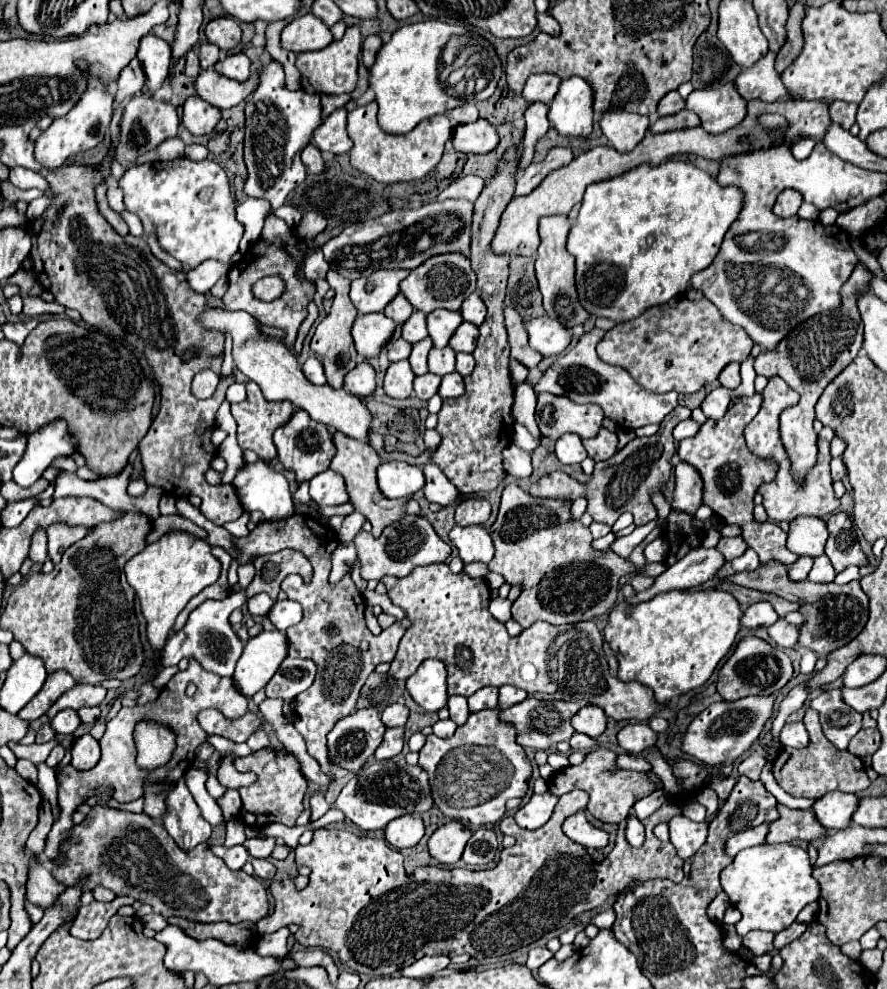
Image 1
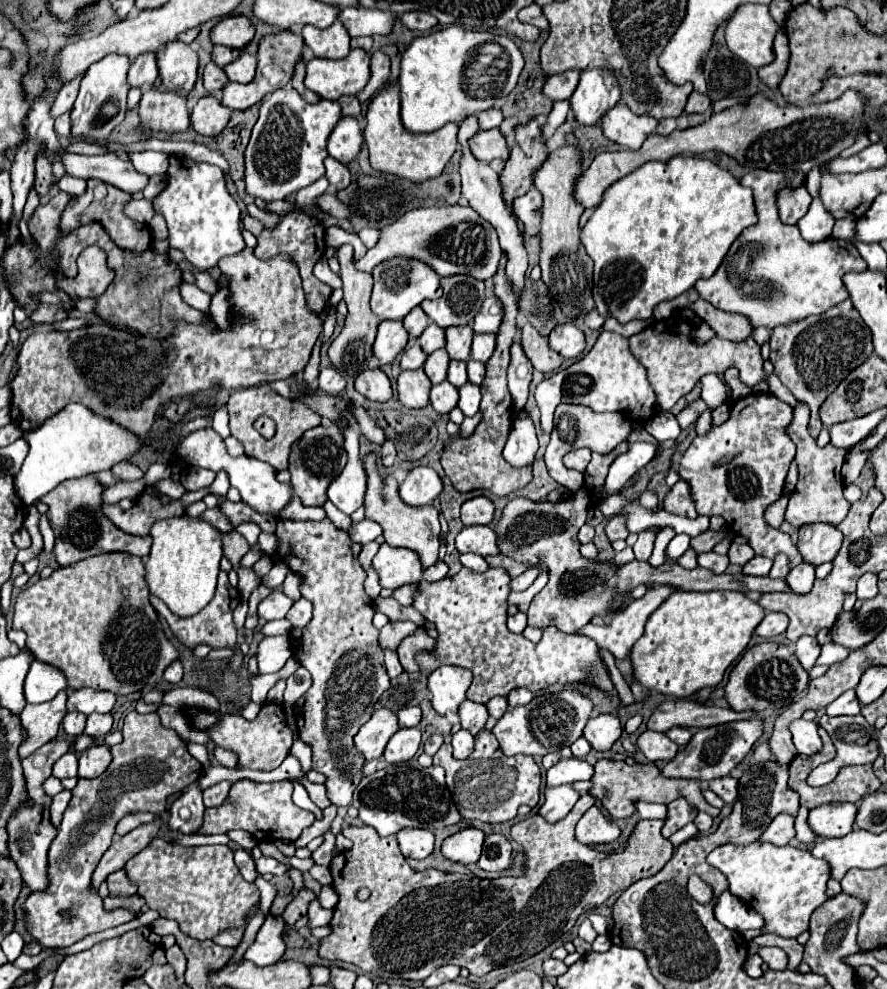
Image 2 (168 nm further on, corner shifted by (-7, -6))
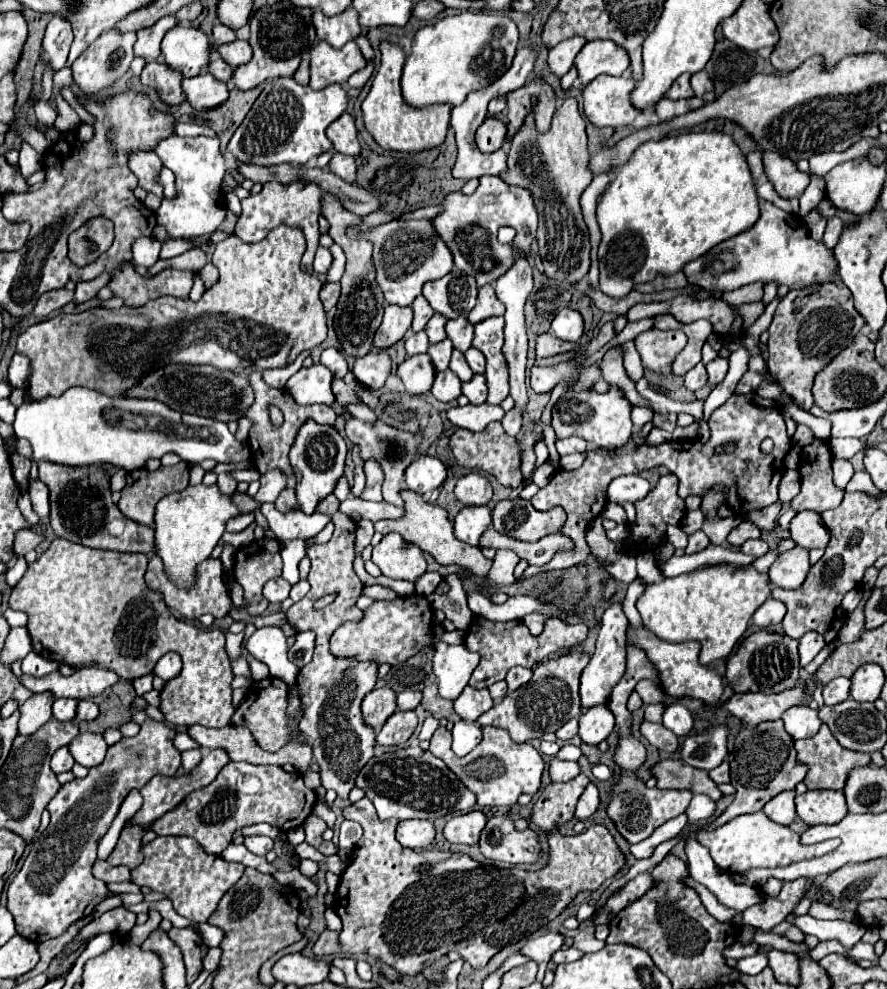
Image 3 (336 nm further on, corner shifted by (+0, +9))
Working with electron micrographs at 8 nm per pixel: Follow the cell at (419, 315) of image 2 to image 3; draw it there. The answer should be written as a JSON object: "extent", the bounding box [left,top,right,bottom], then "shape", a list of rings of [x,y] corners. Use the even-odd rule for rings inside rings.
{"extent":[412,296,434,332],"shape":[[[418,296],[414,302],[412,302],[412,310],[414,310],[414,318],[412,318],[412,332],[420,332],[426,322],[430,320],[430,316],[434,314],[434,310],[430,308],[430,304],[424,300],[424,296]]]}

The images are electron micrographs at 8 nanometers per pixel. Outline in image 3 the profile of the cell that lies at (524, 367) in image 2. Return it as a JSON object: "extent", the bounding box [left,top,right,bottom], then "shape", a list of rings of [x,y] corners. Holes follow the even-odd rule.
{"extent":[468,284,504,324],"shape":[[[486,284],[478,290],[478,302],[470,310],[468,320],[472,324],[478,324],[478,322],[486,320],[488,316],[504,316],[504,304],[498,300],[492,284]]]}

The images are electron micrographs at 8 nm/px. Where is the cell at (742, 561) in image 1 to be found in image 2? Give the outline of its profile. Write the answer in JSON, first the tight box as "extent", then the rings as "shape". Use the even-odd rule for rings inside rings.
{"extent":[743,557,773,575],"shape":[[[753,557],[745,567],[743,567],[743,573],[745,575],[767,575],[769,569],[771,569],[773,561],[765,559],[765,557]]]}

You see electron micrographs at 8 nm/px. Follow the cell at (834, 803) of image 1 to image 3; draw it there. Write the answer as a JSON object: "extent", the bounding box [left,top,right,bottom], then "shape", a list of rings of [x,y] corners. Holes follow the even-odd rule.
{"extent":[796,790,848,824],"shape":[[[808,790],[802,796],[796,796],[796,814],[806,824],[836,824],[848,810],[842,792],[836,790]]]}

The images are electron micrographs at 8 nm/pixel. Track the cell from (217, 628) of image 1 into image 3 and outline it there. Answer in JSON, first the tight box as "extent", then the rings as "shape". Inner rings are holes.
{"extent":[154,652,182,680],"shape":[[[168,652],[164,654],[156,668],[154,668],[154,674],[160,676],[162,680],[172,680],[174,676],[178,676],[182,670],[182,658],[175,652]]]}

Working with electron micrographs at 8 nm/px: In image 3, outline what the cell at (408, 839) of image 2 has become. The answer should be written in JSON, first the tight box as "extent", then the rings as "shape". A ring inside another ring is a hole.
{"extent":[396,820,434,848],"shape":[[[402,820],[396,828],[396,840],[404,848],[426,848],[434,840],[434,826],[430,820]]]}

